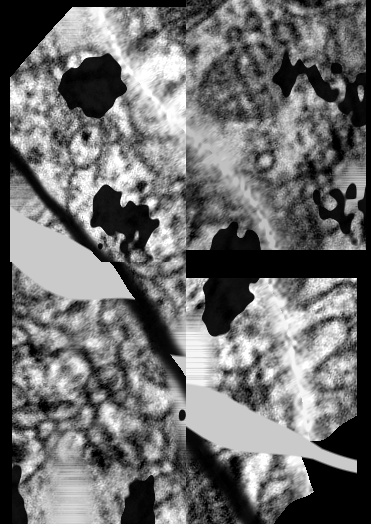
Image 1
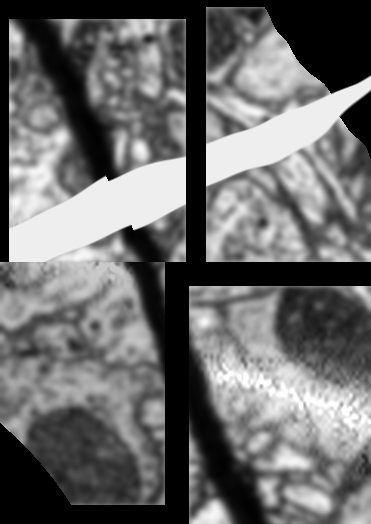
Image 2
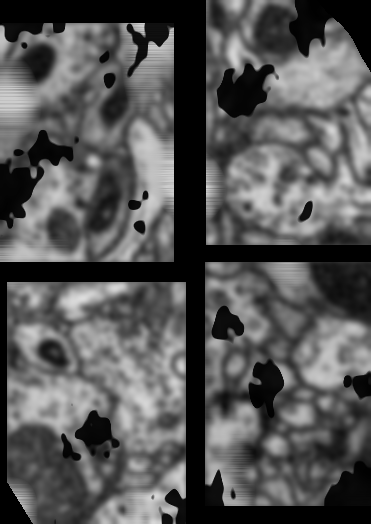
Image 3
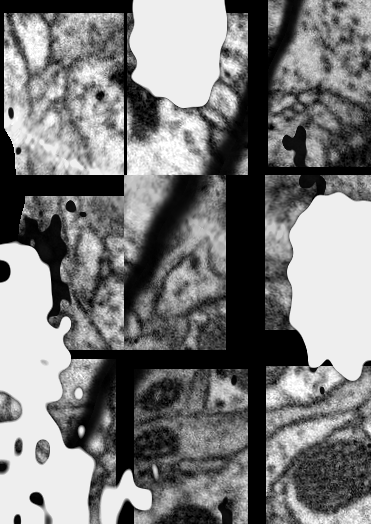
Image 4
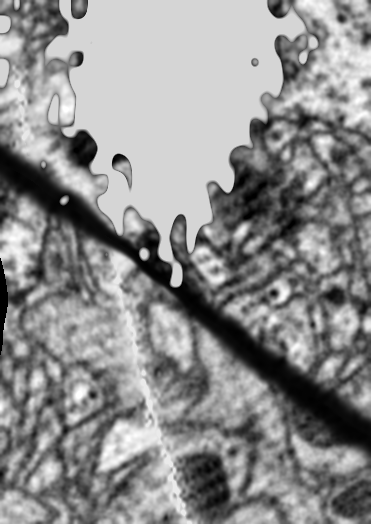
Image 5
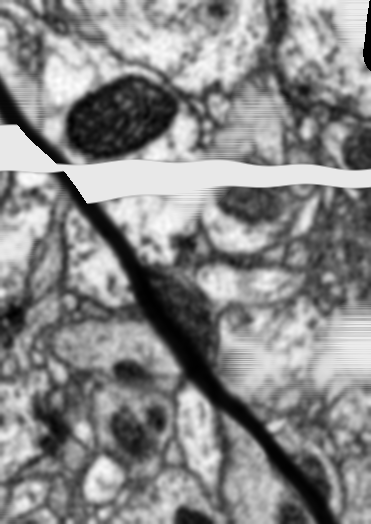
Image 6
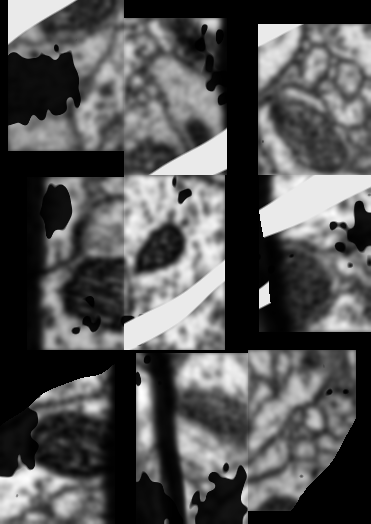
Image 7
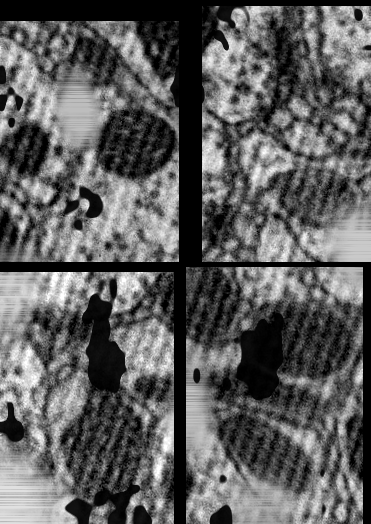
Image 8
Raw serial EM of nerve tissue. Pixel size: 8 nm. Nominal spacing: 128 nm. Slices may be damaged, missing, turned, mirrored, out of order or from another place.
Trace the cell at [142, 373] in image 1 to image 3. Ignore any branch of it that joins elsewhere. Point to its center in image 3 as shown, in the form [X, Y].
[135, 368]

